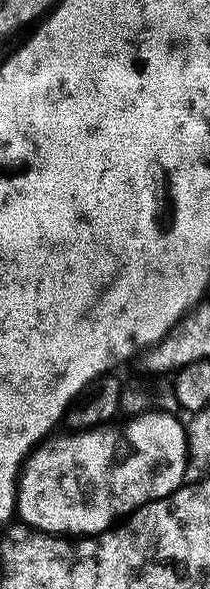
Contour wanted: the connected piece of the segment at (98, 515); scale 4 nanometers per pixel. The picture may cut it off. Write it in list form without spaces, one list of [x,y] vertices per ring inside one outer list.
[[[146,412],[130,417],[126,426],[109,424],[96,430],[65,432],[62,438],[53,436],[42,442],[21,467],[17,483],[16,517],[24,525],[41,530],[44,534],[101,534],[139,507],[175,492],[186,481],[187,430],[183,422],[176,418],[176,413],[160,413]]]

